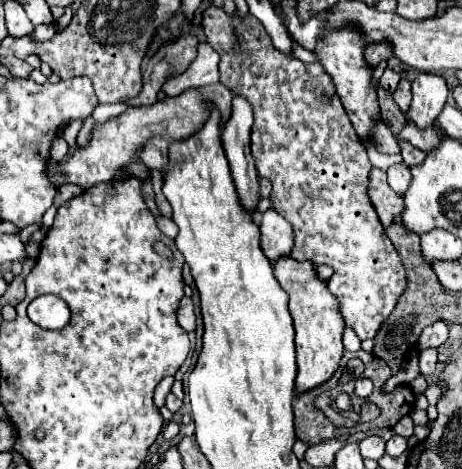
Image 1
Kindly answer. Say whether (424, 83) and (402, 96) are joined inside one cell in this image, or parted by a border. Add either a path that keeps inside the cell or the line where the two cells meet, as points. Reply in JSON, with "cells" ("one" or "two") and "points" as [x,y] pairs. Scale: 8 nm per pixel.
{"cells":"two","points":[[405,114],[408,112],[408,109],[410,108],[410,103],[412,102],[411,79]]}

